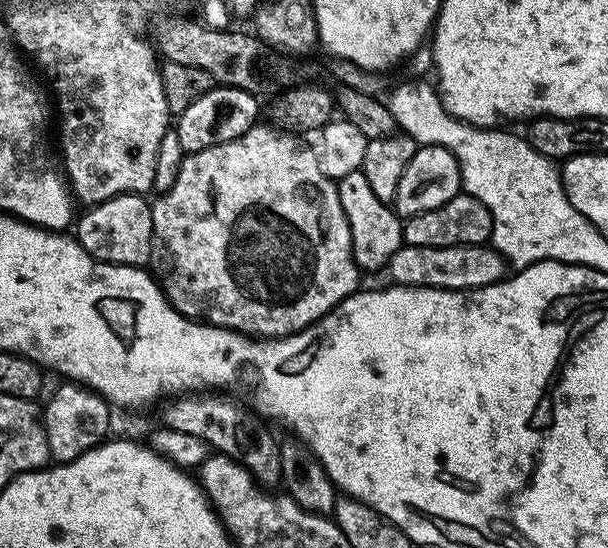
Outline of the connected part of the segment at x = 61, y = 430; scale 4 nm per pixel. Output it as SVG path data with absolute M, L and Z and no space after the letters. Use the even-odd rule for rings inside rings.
M64 380L61 387L54 397L50 399L43 407L42 417L44 420L44 431L48 441L48 452L53 463L72 462L78 456L90 452L95 446L109 437L108 429L112 426L112 414L110 403L108 403L101 394L95 390L89 390L88 387L80 385L78 382L69 382Z

